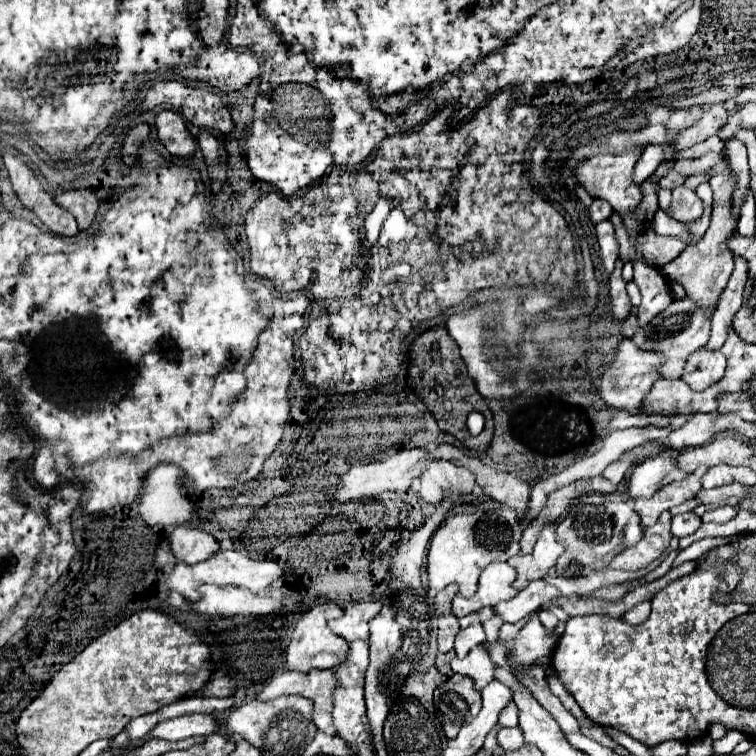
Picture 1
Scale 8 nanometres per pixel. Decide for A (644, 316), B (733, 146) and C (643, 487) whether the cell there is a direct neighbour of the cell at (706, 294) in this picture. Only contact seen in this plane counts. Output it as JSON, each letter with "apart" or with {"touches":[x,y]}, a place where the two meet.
{"A":{"touches":[663,275]},"B":{"touches":[734,190]},"C":"apart"}

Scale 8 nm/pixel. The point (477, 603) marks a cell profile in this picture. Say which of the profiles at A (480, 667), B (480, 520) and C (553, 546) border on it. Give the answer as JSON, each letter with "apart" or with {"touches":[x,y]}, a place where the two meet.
{"A":"apart","B":{"touches":[479,577]},"C":{"touches":[516,575]}}

